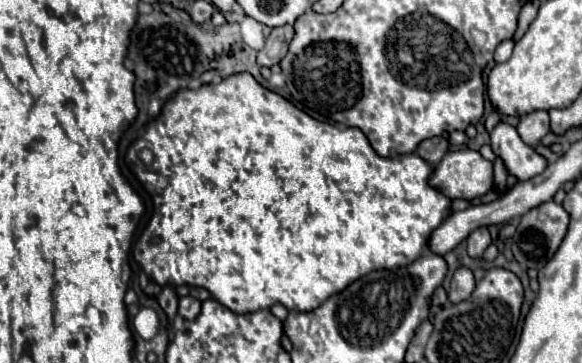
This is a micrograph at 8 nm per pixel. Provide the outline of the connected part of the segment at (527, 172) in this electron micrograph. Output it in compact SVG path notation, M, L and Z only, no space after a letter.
M498 123L494 131L490 133L490 147L504 161L504 167L508 175L516 177L518 181L526 181L536 177L538 173L544 171L546 161L540 157L530 145L526 145L520 137L518 131L506 123Z

